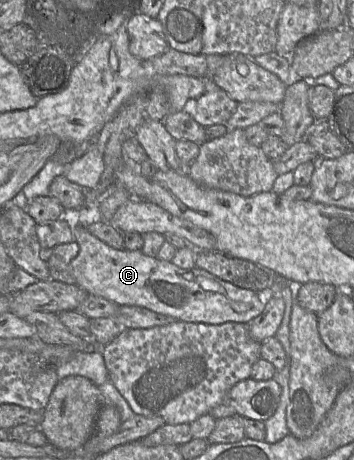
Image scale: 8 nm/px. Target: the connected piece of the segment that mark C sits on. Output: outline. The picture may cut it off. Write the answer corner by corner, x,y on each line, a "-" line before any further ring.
74,217
70,227
79,245
78,255
70,262
75,284
88,294
105,298
118,306
144,307
186,322
247,324
263,311
268,301
265,291
262,291
265,293
262,300
258,292
240,288
197,267
182,269
171,261
149,257
141,250
114,249
92,235

